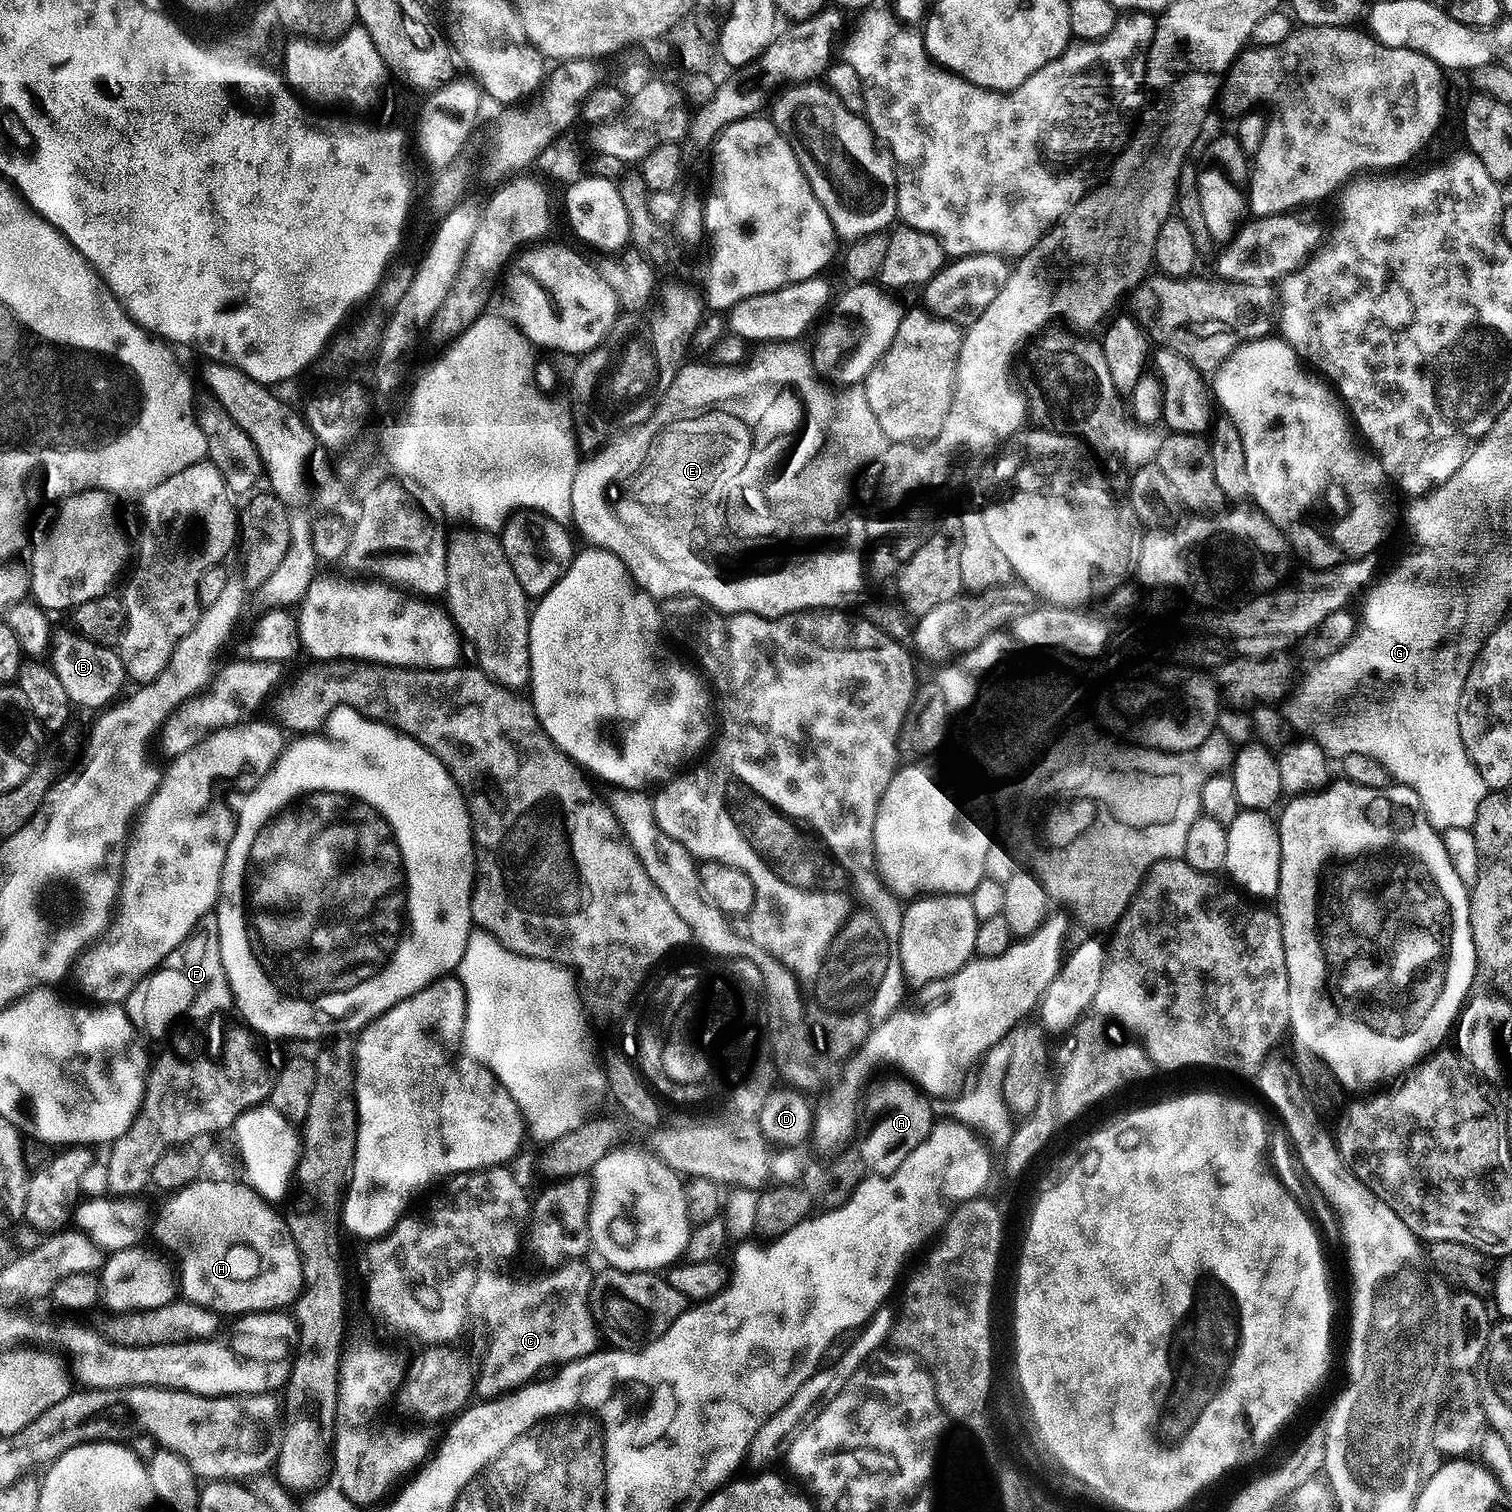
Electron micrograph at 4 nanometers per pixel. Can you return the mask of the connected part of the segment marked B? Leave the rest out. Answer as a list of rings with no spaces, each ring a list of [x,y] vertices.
[[[57,627],[51,633],[50,657],[56,663],[56,677],[62,686],[66,686],[68,699],[75,707],[77,704],[80,708],[103,710],[125,691],[126,673],[122,658],[115,647],[94,642],[79,631],[69,628]]]

